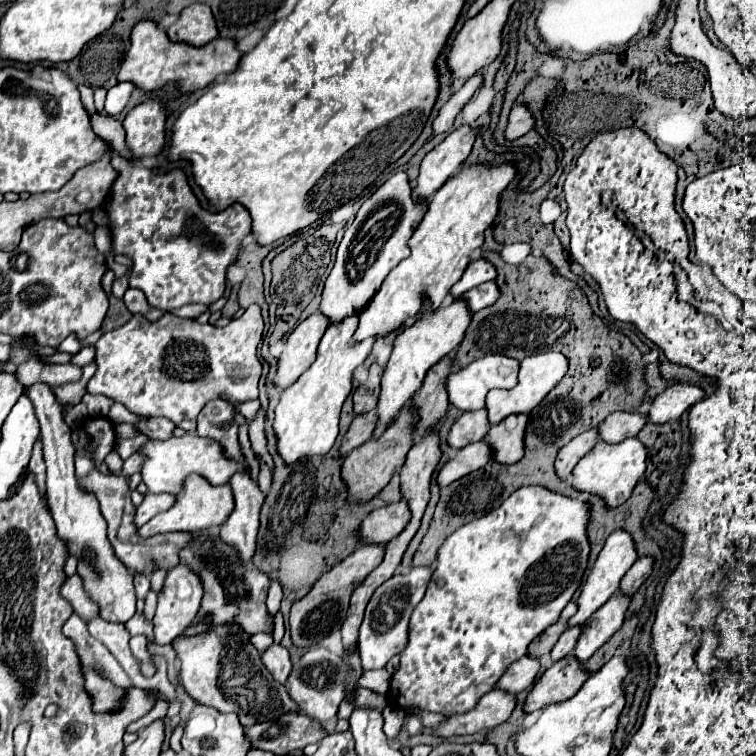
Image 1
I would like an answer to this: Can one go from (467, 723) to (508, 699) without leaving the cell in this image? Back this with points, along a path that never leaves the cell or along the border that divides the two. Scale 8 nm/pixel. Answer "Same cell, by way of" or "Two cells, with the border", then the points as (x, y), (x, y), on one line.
Same cell, by way of (486, 713)

